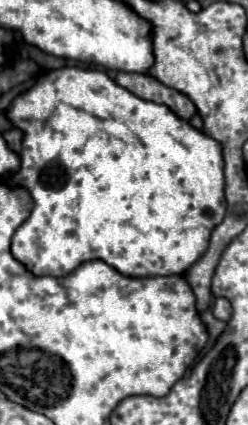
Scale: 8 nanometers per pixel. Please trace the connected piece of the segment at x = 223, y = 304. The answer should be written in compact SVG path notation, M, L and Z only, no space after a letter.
M218 297L216 301L214 301L214 317L218 317L218 319L222 319L222 321L228 321L230 319L230 313L232 313L232 309L230 309L230 301L226 299L226 297Z

